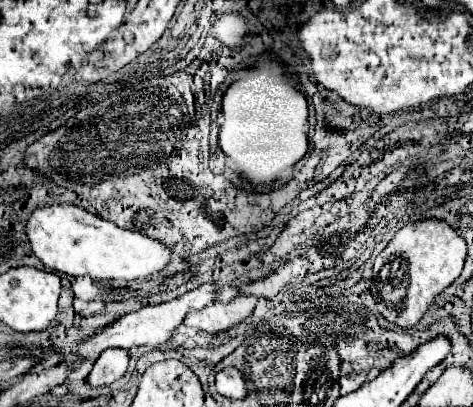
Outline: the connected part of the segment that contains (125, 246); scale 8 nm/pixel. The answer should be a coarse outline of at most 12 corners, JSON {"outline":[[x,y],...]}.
{"outline":[[76,205],[36,209],[26,225],[52,271],[140,279],[172,245]]}

